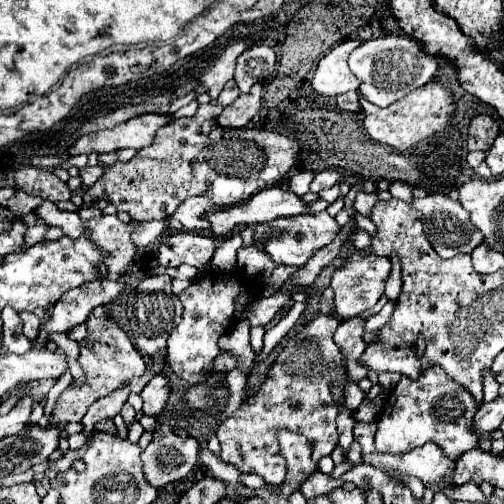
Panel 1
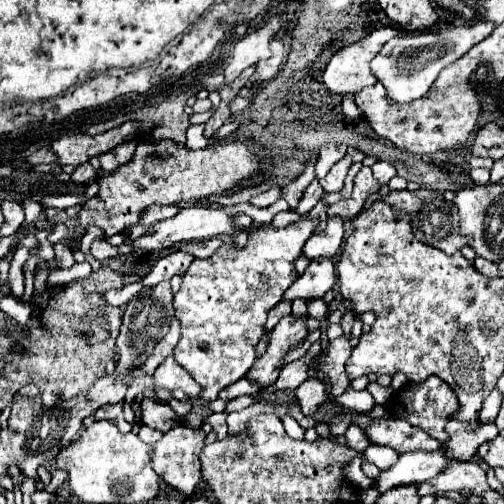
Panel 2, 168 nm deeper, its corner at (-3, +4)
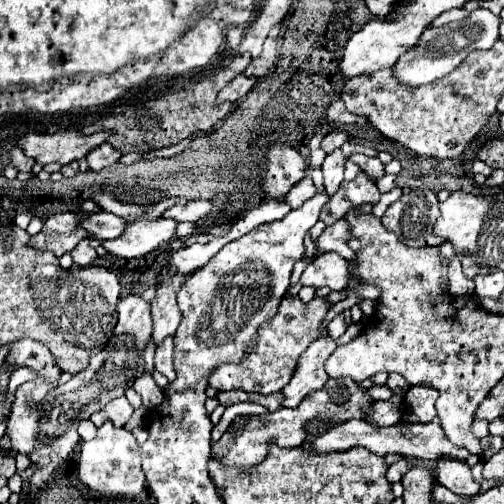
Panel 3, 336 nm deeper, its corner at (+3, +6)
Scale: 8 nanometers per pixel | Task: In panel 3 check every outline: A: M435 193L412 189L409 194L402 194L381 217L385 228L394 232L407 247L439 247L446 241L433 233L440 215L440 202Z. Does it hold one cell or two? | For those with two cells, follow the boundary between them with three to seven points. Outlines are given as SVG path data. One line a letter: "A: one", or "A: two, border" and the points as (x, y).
A: one

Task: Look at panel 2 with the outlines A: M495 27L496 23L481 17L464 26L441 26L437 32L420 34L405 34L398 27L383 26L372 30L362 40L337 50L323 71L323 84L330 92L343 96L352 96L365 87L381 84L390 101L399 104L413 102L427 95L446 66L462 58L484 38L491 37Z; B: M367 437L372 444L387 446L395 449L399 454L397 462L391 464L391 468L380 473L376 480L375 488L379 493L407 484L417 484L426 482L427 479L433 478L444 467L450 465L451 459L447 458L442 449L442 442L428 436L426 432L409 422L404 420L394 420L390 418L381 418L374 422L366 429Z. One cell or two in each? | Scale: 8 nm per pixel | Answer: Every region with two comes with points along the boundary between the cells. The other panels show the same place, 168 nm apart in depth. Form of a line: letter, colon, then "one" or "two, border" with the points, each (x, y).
A: two, border (404, 33), (391, 37), (370, 60), (369, 67), (377, 83)
B: two, border (441, 449), (439, 448), (434, 451), (410, 450), (399, 455)

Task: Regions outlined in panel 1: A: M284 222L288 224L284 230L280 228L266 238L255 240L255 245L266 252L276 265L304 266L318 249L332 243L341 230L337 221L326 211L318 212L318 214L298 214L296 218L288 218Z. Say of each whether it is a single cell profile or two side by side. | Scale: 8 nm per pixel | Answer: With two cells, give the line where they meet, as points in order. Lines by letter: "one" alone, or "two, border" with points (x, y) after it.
A: one

